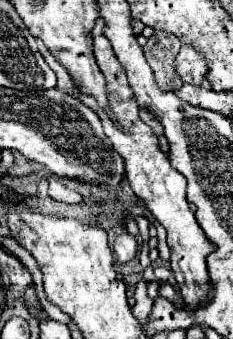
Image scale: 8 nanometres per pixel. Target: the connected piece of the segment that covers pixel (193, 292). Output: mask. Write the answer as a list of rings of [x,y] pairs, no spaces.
[[[98,17],[94,29],[92,29],[92,39],[94,39],[94,57],[98,61],[100,71],[106,77],[106,91],[108,91],[108,105],[114,113],[114,119],[110,119],[104,109],[98,107],[96,99],[92,95],[86,95],[80,91],[80,85],[76,83],[76,99],[82,101],[86,107],[90,107],[102,121],[104,125],[104,133],[106,137],[112,141],[114,151],[120,153],[120,157],[124,159],[126,165],[126,177],[130,181],[130,187],[134,189],[134,193],[144,199],[146,207],[150,209],[150,213],[156,217],[156,221],[166,229],[168,233],[168,247],[170,247],[170,267],[174,271],[176,283],[180,287],[180,293],[184,297],[184,301],[190,305],[190,309],[194,309],[202,299],[206,299],[208,293],[208,271],[206,271],[206,255],[212,253],[212,243],[208,243],[204,231],[200,231],[200,225],[194,219],[194,213],[188,207],[186,201],[186,179],[176,173],[176,169],[170,165],[168,157],[162,153],[156,135],[152,133],[152,129],[142,123],[142,119],[138,117],[138,105],[134,99],[134,93],[128,85],[126,79],[126,71],[124,67],[118,63],[110,41],[104,37],[102,33],[104,21]]]

